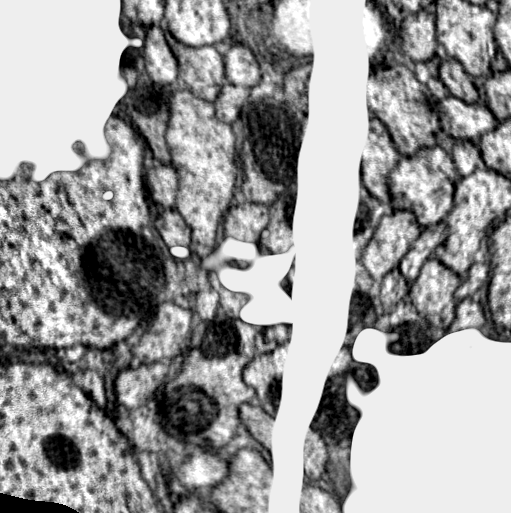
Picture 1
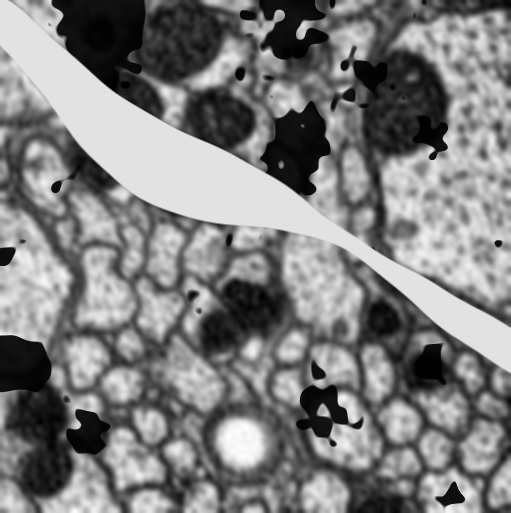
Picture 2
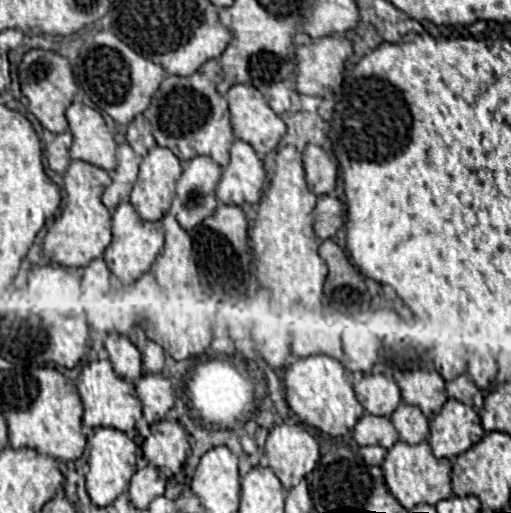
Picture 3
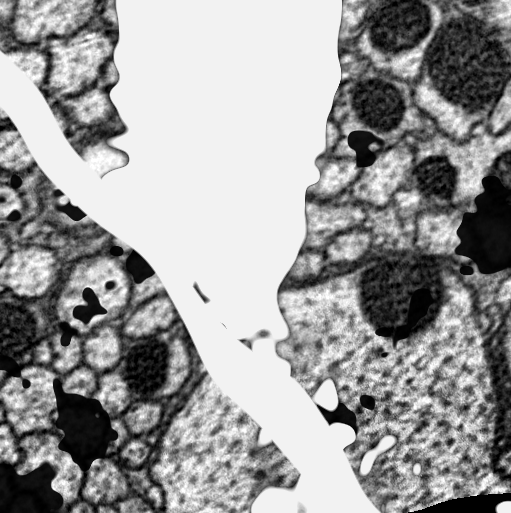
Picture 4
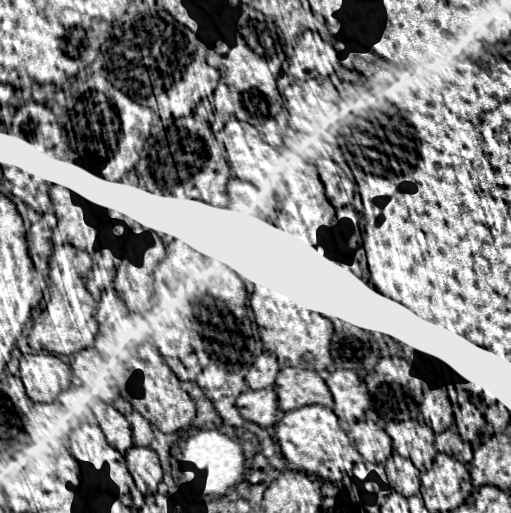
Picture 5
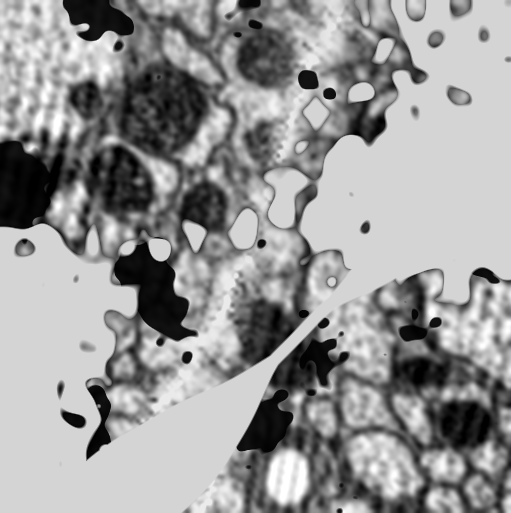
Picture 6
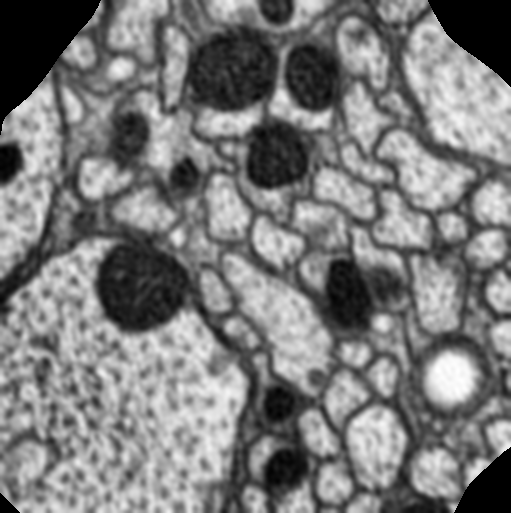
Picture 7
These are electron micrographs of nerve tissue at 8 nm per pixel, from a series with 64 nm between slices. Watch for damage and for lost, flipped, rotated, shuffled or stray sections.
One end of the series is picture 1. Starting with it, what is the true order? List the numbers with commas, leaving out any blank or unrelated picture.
1, 6, 4, 3, 5, 7, 2

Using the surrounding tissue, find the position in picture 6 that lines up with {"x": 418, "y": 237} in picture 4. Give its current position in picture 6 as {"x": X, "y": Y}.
{"x": 329, "y": 136}

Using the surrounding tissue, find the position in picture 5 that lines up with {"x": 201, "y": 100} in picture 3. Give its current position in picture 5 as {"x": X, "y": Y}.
{"x": 196, "y": 142}

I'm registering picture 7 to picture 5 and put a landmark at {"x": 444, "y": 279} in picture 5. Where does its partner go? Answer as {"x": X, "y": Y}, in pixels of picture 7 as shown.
{"x": 188, "y": 431}

